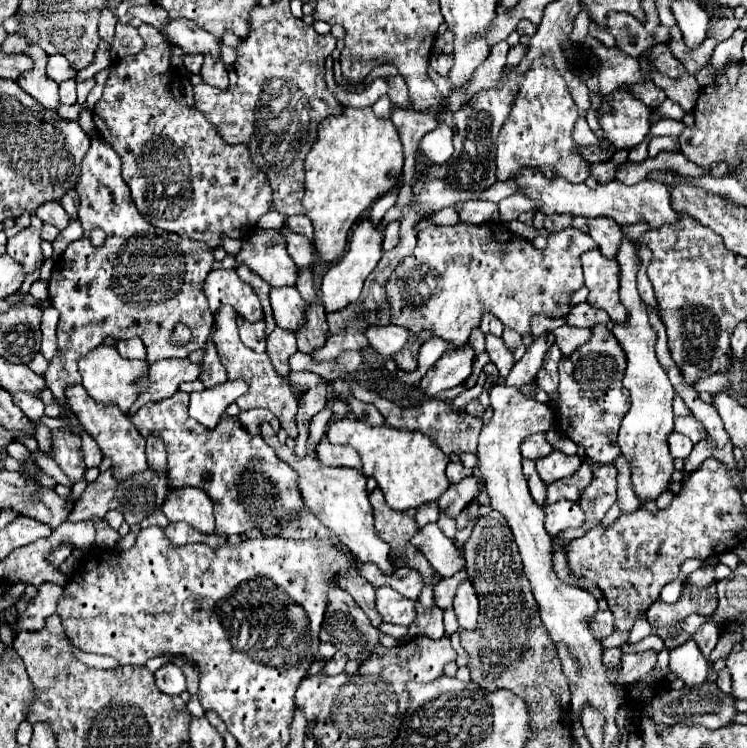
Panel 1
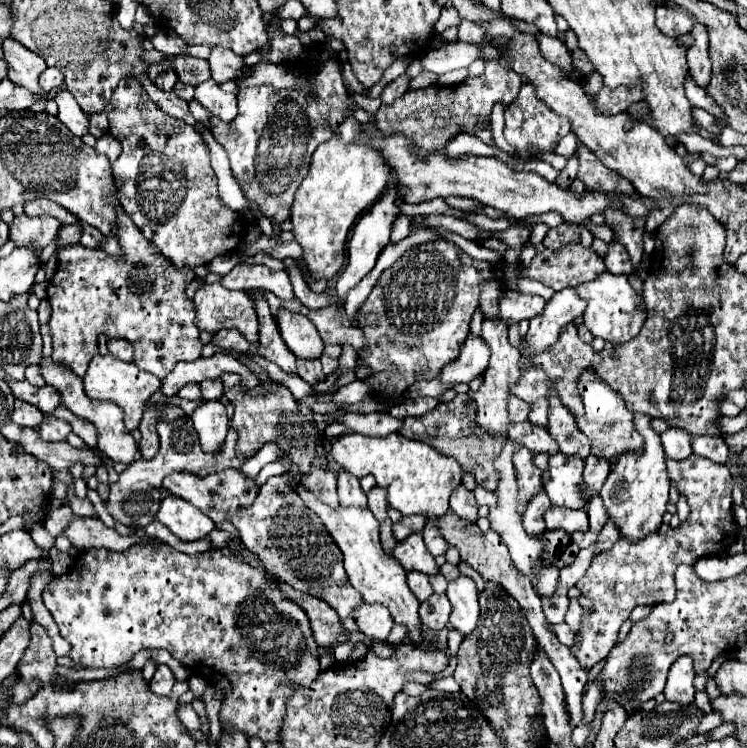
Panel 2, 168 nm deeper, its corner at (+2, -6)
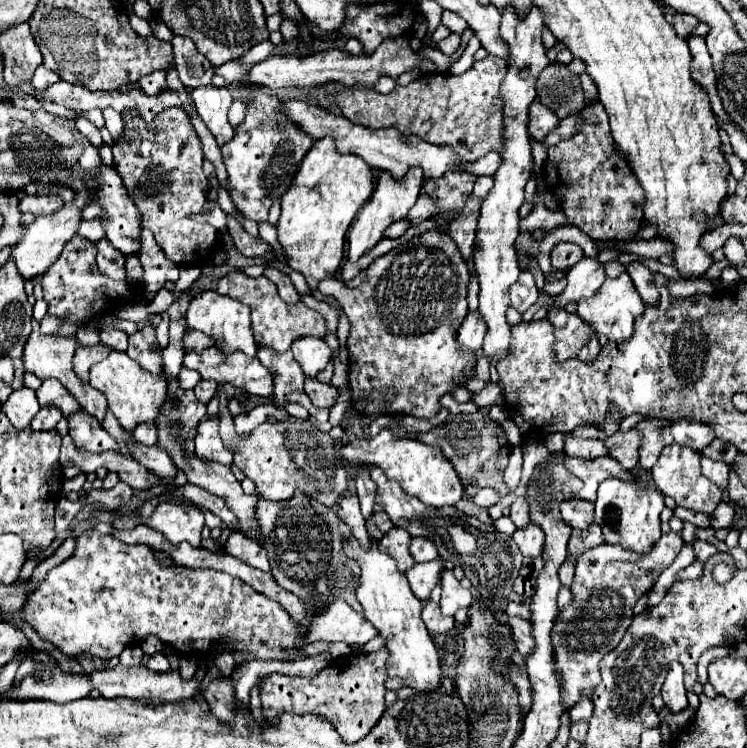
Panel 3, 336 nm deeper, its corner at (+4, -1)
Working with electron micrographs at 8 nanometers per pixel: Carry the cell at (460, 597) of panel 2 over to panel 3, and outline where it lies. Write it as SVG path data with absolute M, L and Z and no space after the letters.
M453 571L443 573L443 593L441 593L441 613L445 615L455 615L459 609L471 607L471 591L463 589L461 583L455 579Z

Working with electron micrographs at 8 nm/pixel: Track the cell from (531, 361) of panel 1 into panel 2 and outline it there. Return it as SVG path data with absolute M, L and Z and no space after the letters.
M567 287L555 292L553 298L547 302L545 310L531 318L529 332L527 332L527 344L531 352L545 350L547 346L553 346L559 330L573 322L577 316L583 314L587 302L583 302L573 287Z

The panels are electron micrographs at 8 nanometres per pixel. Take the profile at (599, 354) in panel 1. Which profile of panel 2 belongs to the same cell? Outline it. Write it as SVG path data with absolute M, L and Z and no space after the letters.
M585 372L579 382L579 390L581 390L581 398L585 404L585 414L579 416L575 422L577 422L579 430L591 440L591 448L593 448L591 454L613 460L619 454L623 454L623 450L639 450L639 446L643 446L643 436L635 430L635 426L631 422L633 412L629 412L625 408L625 402L621 400L621 396L615 390L611 390L609 386L605 386L597 378L597 374Z

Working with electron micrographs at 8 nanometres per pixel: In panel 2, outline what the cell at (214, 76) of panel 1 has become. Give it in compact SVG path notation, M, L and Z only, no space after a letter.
M213 80L201 82L195 88L195 100L223 122L233 122L237 114L237 94L223 92Z

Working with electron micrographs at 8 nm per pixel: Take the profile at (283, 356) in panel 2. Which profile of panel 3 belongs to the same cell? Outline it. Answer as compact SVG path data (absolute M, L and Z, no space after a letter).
M257 345L257 357L273 373L277 405L285 405L287 401L297 401L309 409L308 412L311 413L311 416L319 411L317 407L313 407L311 399L303 391L305 375L301 367L297 365L293 353L289 353L289 351L279 353L265 345Z

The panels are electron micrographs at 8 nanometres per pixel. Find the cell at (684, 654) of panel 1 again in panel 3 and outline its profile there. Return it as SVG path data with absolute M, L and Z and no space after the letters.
M673 661L669 665L669 673L667 673L667 679L663 683L661 695L663 695L665 705L673 713L677 713L689 705L687 697L685 697L685 685L683 685L683 665L679 661Z

